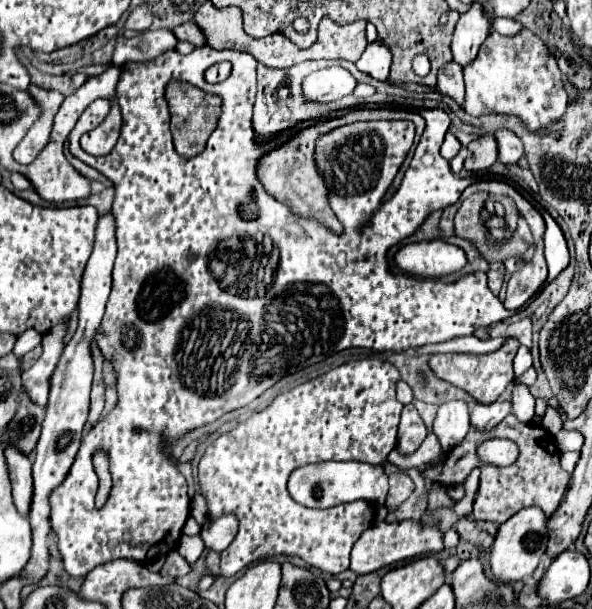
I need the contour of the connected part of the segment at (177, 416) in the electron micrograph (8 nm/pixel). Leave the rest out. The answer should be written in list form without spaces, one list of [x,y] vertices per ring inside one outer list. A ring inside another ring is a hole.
[[[201,46],[195,48],[189,56],[183,56],[177,50],[167,50],[165,54],[157,56],[151,62],[129,62],[121,68],[121,80],[117,84],[117,103],[121,106],[123,124],[119,140],[107,156],[95,158],[87,154],[85,150],[81,150],[79,138],[83,132],[89,132],[103,122],[103,118],[109,112],[109,100],[95,100],[81,114],[77,126],[69,134],[69,152],[107,176],[113,182],[116,193],[111,209],[117,228],[115,230],[117,258],[113,266],[113,288],[107,300],[105,316],[101,321],[101,332],[97,332],[95,340],[103,356],[109,358],[115,366],[117,394],[119,394],[117,410],[111,410],[111,414],[105,416],[105,422],[97,422],[93,430],[81,440],[81,448],[65,482],[51,494],[51,526],[57,536],[57,546],[61,550],[63,564],[69,576],[85,576],[95,566],[117,558],[147,564],[153,558],[161,558],[171,550],[175,550],[177,538],[181,536],[181,528],[189,518],[189,494],[185,478],[179,474],[177,466],[169,460],[167,454],[169,446],[175,444],[179,438],[183,438],[187,432],[215,422],[225,412],[247,406],[249,402],[253,402],[253,398],[261,396],[285,374],[289,372],[293,374],[297,368],[301,370],[301,366],[321,362],[329,354],[341,352],[345,348],[361,346],[377,352],[403,352],[409,348],[419,348],[425,344],[445,342],[457,336],[467,336],[473,334],[475,326],[487,328],[513,316],[513,312],[505,310],[503,302],[489,290],[485,272],[463,274],[455,282],[433,280],[439,276],[453,274],[467,264],[465,252],[459,246],[447,246],[447,242],[443,240],[415,242],[411,244],[411,248],[409,244],[403,246],[397,252],[395,264],[407,274],[393,274],[389,270],[387,250],[391,246],[397,246],[401,240],[413,236],[431,212],[455,204],[461,192],[475,182],[471,176],[469,178],[455,176],[451,172],[449,162],[439,154],[443,134],[447,134],[451,124],[447,112],[439,108],[419,110],[419,114],[423,114],[423,118],[427,120],[425,132],[415,148],[415,156],[403,176],[403,182],[397,189],[397,198],[385,202],[383,206],[381,198],[385,196],[385,190],[393,182],[395,174],[399,172],[403,160],[407,158],[413,146],[415,124],[387,122],[387,120],[355,122],[337,128],[327,136],[323,136],[321,140],[317,140],[315,160],[319,170],[325,174],[331,208],[337,214],[339,222],[345,226],[345,232],[353,232],[345,236],[331,232],[315,218],[303,218],[293,214],[289,206],[269,195],[260,184],[256,176],[255,162],[259,156],[262,157],[266,151],[273,148],[272,144],[275,141],[266,145],[258,145],[255,142],[255,130],[251,128],[255,92],[257,92],[257,62],[253,56],[245,52],[215,50],[209,46]],[[221,60],[231,60],[233,64],[231,76],[219,84],[207,84],[203,72],[211,64]],[[171,78],[187,80],[189,84],[201,88],[203,92],[217,94],[223,98],[221,120],[215,132],[211,134],[205,150],[193,158],[179,156],[173,145],[170,113],[165,98],[167,82]],[[251,194],[260,194],[259,212],[257,218],[244,220],[239,214],[239,208],[249,200]],[[244,235],[271,236],[275,246],[283,246],[279,248],[279,252],[283,252],[279,258],[279,272],[273,272],[273,282],[271,286],[265,284],[263,296],[243,298],[239,294],[231,294],[221,288],[219,280],[213,276],[211,270],[211,260],[217,256],[219,246],[225,246],[227,240],[241,240]],[[99,446],[103,446],[109,452],[113,474],[113,488],[105,508],[101,510],[96,509],[93,498],[98,489],[98,476],[91,462],[93,450]]]

